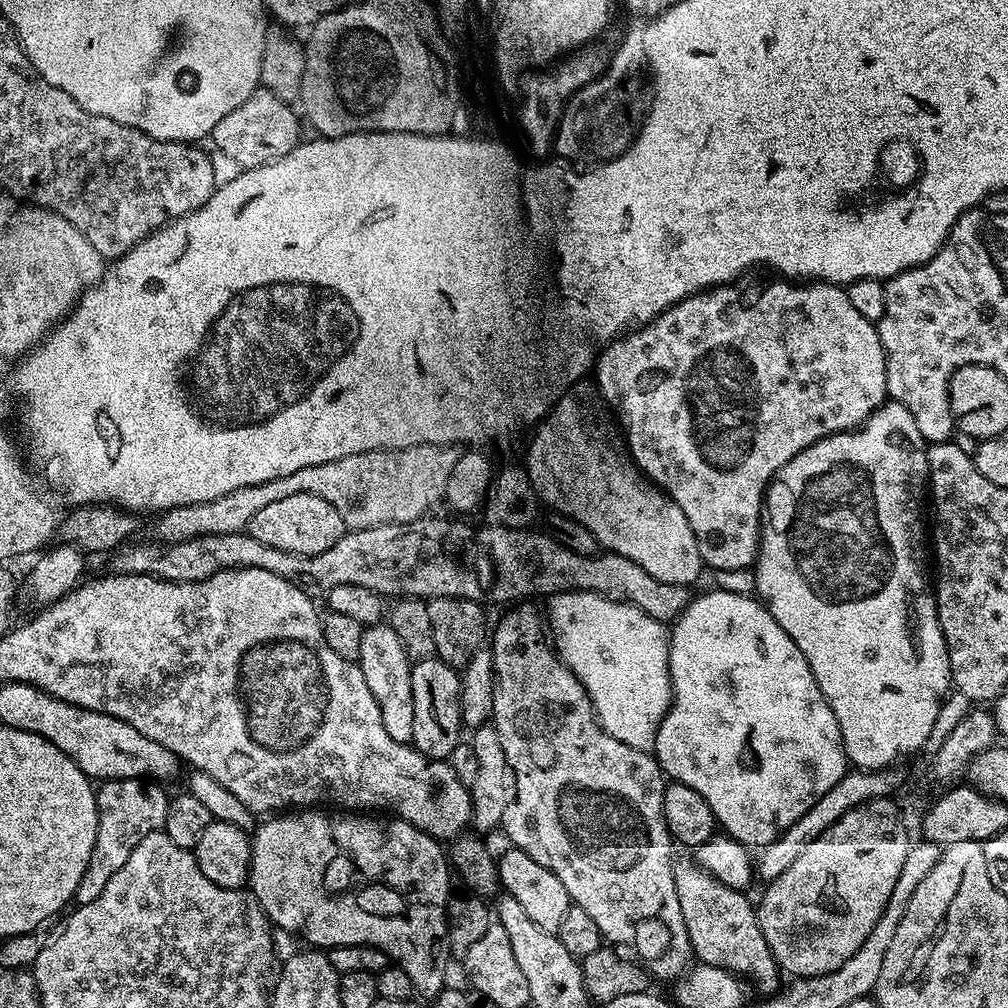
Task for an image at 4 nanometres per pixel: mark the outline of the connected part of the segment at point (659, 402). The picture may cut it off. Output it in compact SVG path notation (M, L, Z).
M775 278L763 288L760 284L744 284L745 282L733 282L730 284L722 284L714 288L708 289L707 292L701 292L699 296L691 296L689 300L684 300L680 304L673 305L659 317L655 322L647 325L637 336L628 334L623 337L615 345L616 357L612 360L612 380L616 383L616 396L620 399L620 408L624 411L624 424L628 427L629 444L626 445L627 451L636 462L637 468L644 473L647 479L651 480L658 488L664 489L668 493L668 497L678 506L682 506L682 512L686 514L692 529L696 532L696 537L700 543L700 552L704 556L704 563L709 569L717 568L720 572L740 572L743 568L751 569L757 562L758 553L760 551L760 535L762 533L762 513L766 508L766 493L768 485L776 479L776 473L781 468L785 468L790 461L800 452L817 444L819 440L825 440L827 436L833 436L836 432L851 432L860 427L881 404L885 403L888 396L887 376L886 376L886 356L884 347L880 341L880 334L877 325L873 321L862 318L862 314L858 314L858 310L854 310L854 302L850 302L847 291L841 285L829 284L827 282L793 282L788 278Z

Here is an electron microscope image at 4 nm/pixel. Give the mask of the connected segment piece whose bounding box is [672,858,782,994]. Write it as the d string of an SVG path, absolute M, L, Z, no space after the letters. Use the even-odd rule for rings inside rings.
M677 859L672 869L678 902L682 902L682 918L686 922L695 959L700 964L735 972L745 981L753 980L758 991L766 992L762 994L775 993L781 987L782 969L760 929L760 917L753 901L751 904L741 889L723 884L717 876L701 868L695 859Z

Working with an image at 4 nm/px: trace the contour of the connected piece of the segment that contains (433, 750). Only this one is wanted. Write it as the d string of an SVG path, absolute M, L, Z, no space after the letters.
M429 658L417 660L412 664L410 686L414 694L414 738L412 744L429 760L447 761L461 744L463 732L466 732L464 715L460 709L460 682L462 676L457 669L452 668L445 660Z

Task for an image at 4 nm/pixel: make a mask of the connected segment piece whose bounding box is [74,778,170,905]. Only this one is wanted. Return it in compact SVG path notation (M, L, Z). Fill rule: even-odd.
M147 778L135 780L106 780L96 788L96 809L98 810L98 830L94 850L90 850L90 862L86 862L86 870L78 882L78 890L74 897L77 905L94 902L106 882L122 870L126 858L146 838L146 834L159 832L166 822L166 806L170 799L159 783Z

